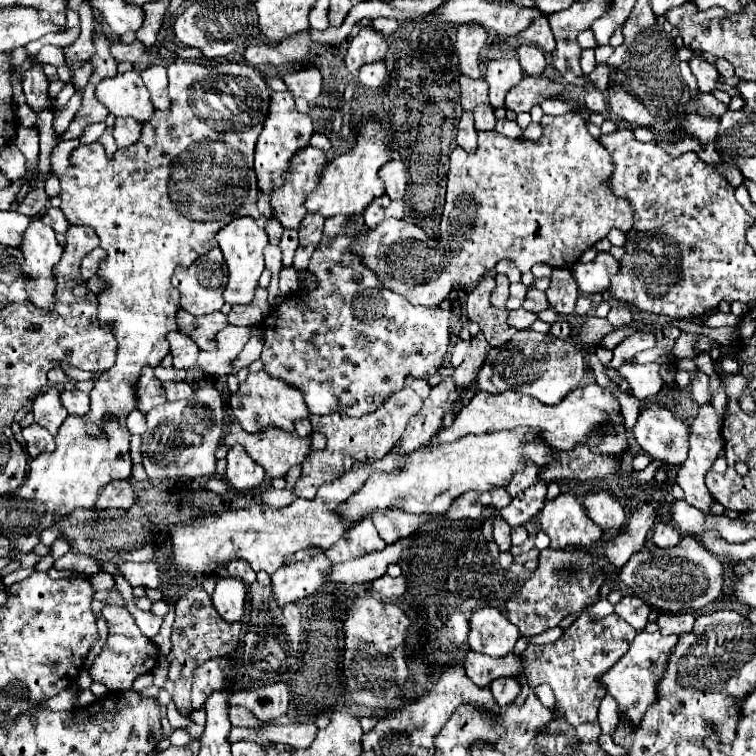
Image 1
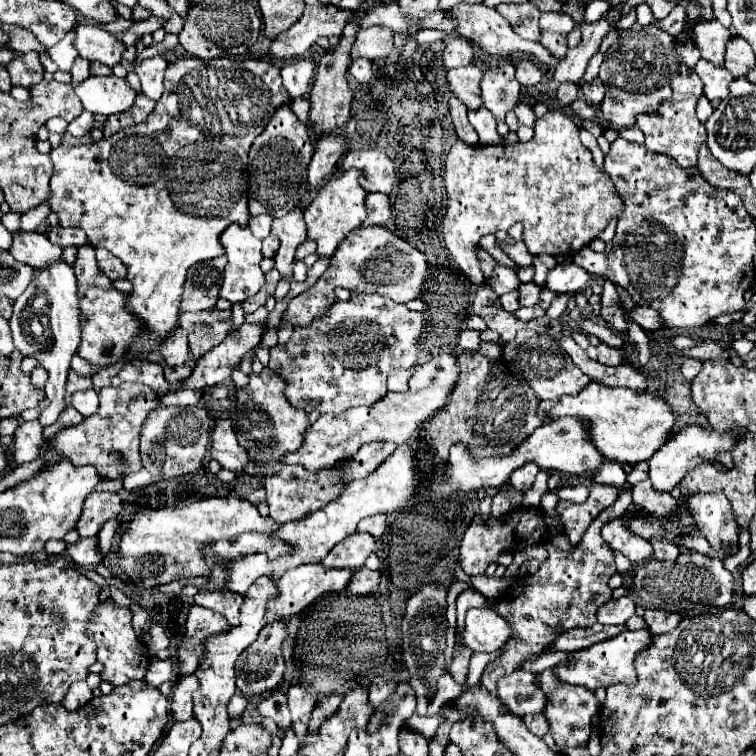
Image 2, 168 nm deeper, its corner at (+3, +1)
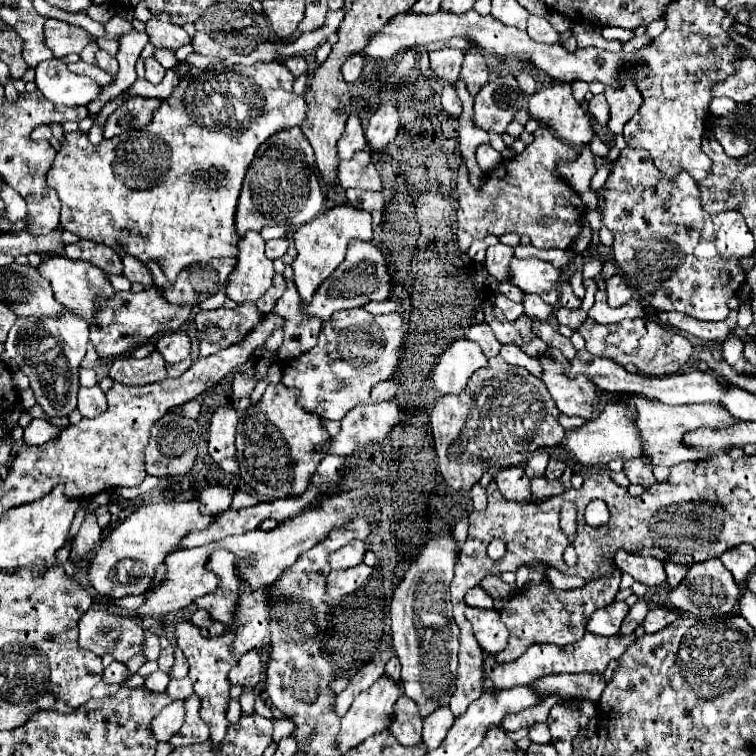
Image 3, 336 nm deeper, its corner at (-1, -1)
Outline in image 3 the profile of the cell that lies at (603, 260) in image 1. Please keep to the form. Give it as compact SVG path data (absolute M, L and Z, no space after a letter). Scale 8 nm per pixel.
M514 258L510 262L510 280L508 282L514 284L516 288L522 288L522 292L542 294L542 292L548 292L550 288L558 286L560 270L554 268L552 264L536 260L536 258L528 258L528 260Z

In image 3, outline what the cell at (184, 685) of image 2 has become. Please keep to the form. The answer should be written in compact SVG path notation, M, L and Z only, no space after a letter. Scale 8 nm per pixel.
M174 700L152 720L150 728L154 728L154 738L158 742L166 742L180 730L182 722L184 722L184 702Z

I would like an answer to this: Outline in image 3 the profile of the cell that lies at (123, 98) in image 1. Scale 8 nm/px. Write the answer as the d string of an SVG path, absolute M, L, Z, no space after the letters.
M60 58L44 60L36 66L36 86L46 100L62 106L86 106L94 100L102 86L86 76L78 76L68 70L68 64Z

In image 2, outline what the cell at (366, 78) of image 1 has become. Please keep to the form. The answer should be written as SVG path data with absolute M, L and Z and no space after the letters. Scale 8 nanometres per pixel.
M358 58L350 64L350 74L358 80L358 82L370 82L374 72L372 72L372 62L366 60L366 58Z

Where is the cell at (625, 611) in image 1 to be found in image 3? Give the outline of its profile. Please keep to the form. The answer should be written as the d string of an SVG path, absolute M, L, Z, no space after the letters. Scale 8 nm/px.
M614 602L606 608L600 608L596 612L592 612L588 624L586 624L586 632L592 632L592 634L598 634L598 636L616 636L620 634L620 626L622 626L622 620L626 618L628 614L628 606L624 602Z

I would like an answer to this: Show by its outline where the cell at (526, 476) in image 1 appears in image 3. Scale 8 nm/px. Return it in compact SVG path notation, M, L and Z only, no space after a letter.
M544 450L534 452L534 456L530 456L530 460L528 460L528 462L526 462L526 466L524 466L524 470L526 470L528 478L534 478L534 476L544 476L548 460L550 460L550 456L548 456Z

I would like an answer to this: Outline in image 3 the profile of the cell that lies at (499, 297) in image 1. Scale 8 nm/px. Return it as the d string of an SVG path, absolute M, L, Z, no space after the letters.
M506 244L488 246L488 250L486 250L486 268L488 268L488 272L500 282L508 280L508 264L510 264L512 256L514 256L512 246L506 246Z

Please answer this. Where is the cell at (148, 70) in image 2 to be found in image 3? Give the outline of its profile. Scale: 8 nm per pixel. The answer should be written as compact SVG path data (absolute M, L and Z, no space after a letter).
M148 58L144 64L146 64L146 80L150 84L160 84L162 78L164 78L164 74L166 74L166 70L162 68L162 64L156 62L154 58Z

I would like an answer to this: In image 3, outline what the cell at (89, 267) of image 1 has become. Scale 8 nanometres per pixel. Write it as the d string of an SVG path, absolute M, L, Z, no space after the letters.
M124 254L122 256L122 262L124 262L124 276L130 278L130 282L140 282L144 288L150 288L152 286L152 276L148 272L148 268L138 262L138 258L130 256L130 254Z

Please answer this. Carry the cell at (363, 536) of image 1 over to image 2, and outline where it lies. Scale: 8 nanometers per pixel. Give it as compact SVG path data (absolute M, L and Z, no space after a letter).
M354 532L350 538L344 538L330 550L330 554L322 560L328 568L360 568L366 558L374 552L376 540L368 532Z

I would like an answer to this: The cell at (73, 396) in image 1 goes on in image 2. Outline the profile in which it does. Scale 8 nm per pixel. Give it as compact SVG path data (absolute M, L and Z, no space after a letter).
M92 388L82 390L82 392L74 392L70 398L70 406L76 408L82 416L90 416L98 410L98 394Z

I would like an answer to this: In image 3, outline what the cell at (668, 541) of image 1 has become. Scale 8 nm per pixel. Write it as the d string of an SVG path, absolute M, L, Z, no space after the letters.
M664 562L664 568L666 568L666 574L668 574L666 584L668 584L670 588L676 588L676 586L684 580L684 576L686 576L686 568L684 568L684 566L680 566L680 564Z

